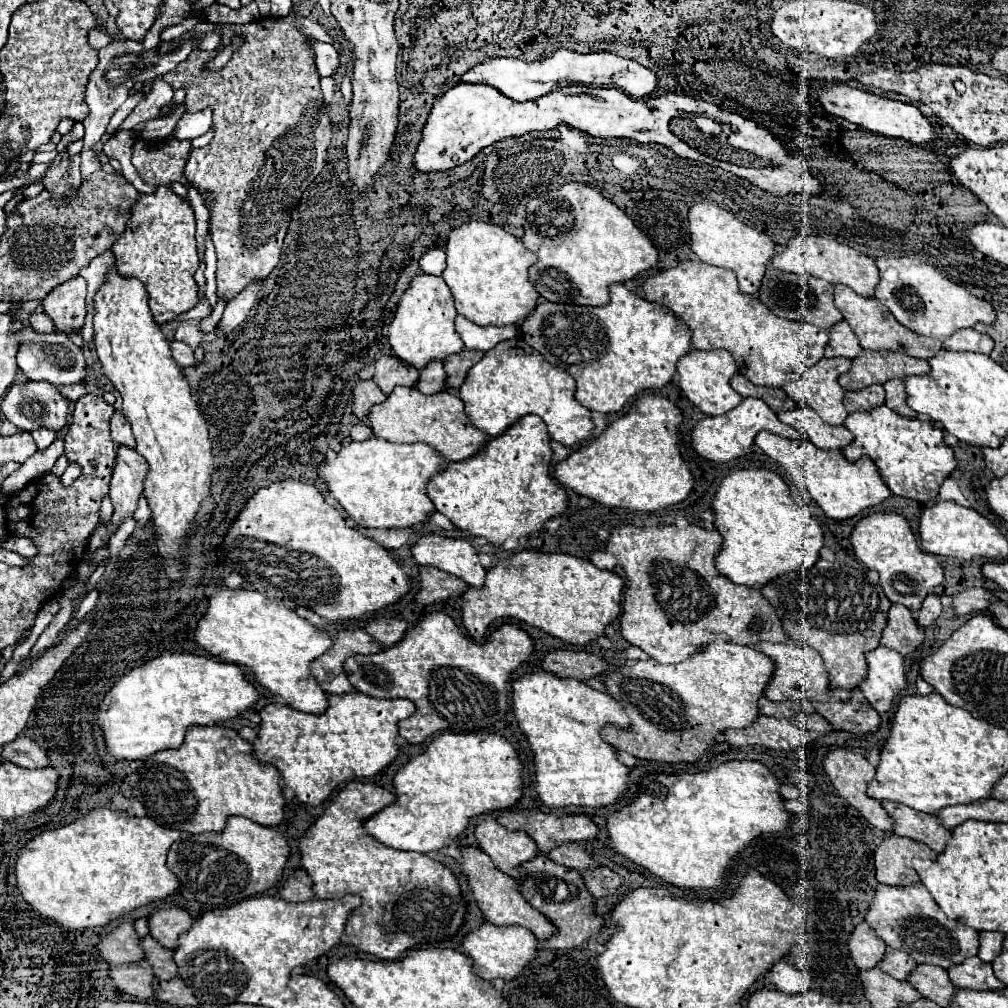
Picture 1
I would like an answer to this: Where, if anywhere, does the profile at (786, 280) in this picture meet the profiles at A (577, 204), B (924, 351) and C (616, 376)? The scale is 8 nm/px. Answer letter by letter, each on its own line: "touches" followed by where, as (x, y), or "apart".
A: apart
B: touches (834, 302)
C: apart

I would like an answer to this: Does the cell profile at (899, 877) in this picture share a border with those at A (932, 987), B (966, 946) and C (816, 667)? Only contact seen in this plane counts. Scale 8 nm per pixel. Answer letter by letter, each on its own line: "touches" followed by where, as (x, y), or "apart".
A: apart
B: touches (899, 884)
C: apart

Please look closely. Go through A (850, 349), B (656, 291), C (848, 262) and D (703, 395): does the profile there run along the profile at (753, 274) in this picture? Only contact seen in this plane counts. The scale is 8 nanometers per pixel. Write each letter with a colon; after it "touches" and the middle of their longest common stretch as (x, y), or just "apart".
A: apart
B: touches (731, 271)
C: touches (771, 258)
D: apart

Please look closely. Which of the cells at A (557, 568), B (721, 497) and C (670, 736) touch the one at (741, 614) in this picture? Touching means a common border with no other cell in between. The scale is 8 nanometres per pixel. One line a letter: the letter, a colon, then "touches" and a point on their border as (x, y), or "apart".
A: touches (621, 599)
B: touches (721, 573)
C: touches (698, 649)

